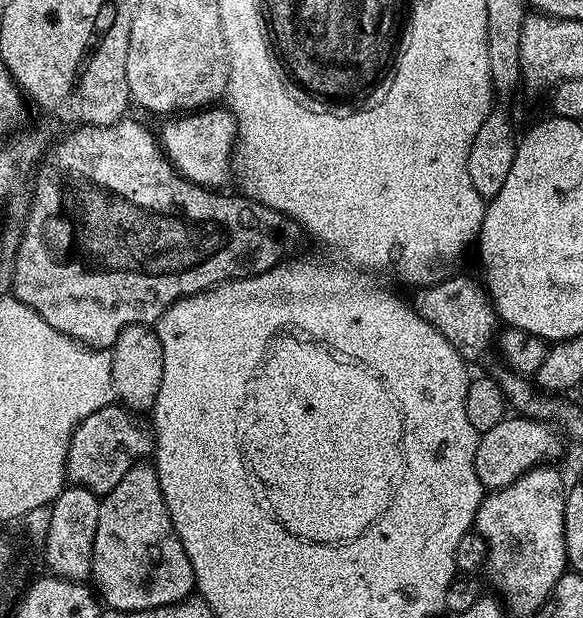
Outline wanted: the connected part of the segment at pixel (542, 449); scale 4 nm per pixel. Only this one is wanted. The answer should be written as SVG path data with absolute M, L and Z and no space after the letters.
M509 415L504 418L502 423L498 423L498 427L490 427L490 431L480 434L478 451L474 455L474 471L480 482L483 483L485 490L505 489L510 487L510 483L514 483L522 474L530 471L536 465L555 462L555 457L564 449L563 440L565 441L565 438L549 422L537 421L535 417Z

